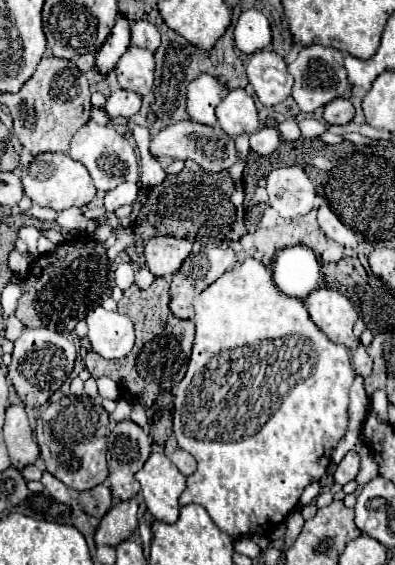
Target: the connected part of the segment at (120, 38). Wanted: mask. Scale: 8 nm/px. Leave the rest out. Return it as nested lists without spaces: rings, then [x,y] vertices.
[[[119,16],[111,30],[111,36],[105,40],[105,44],[99,48],[99,52],[95,56],[95,68],[99,74],[109,74],[115,68],[117,60],[127,52],[129,28],[131,28],[131,22],[123,16]]]

